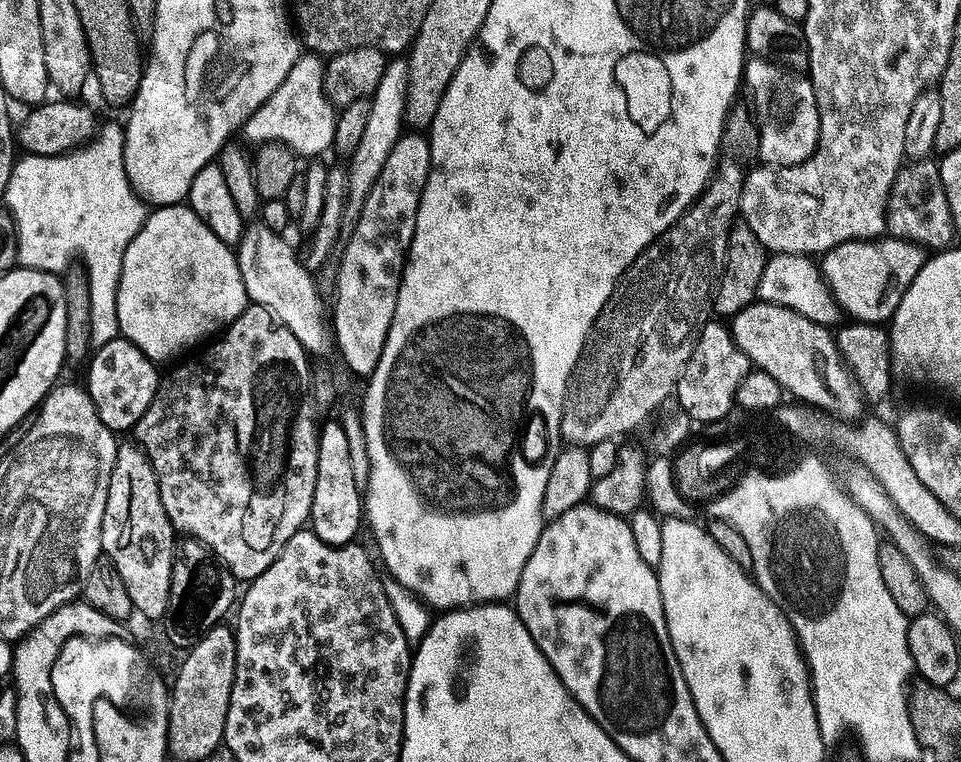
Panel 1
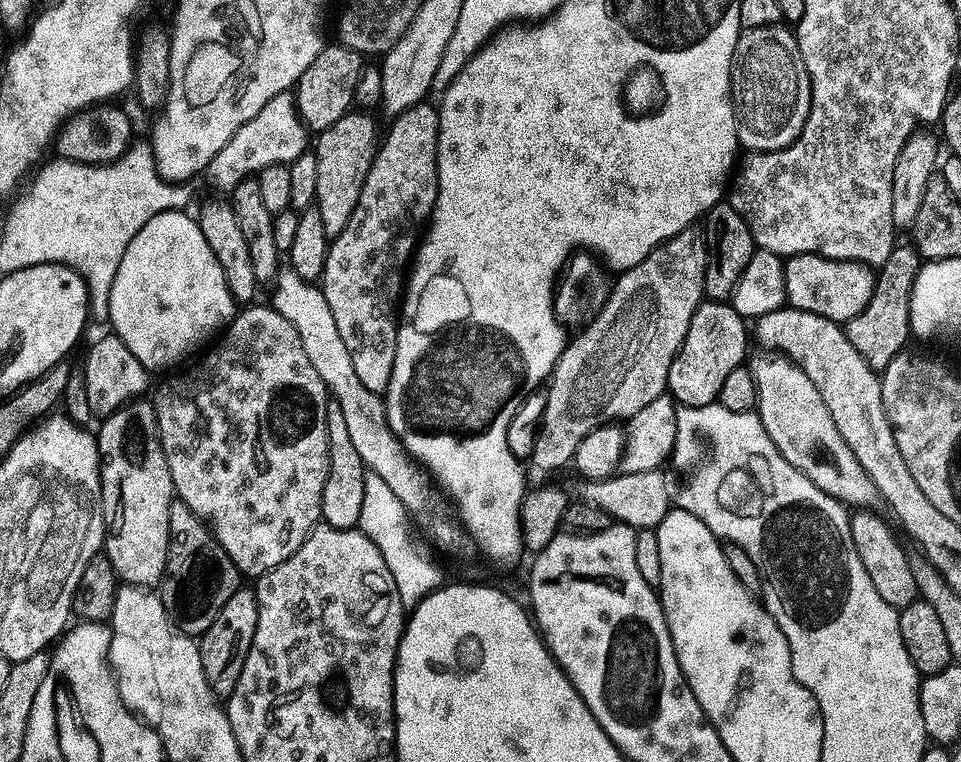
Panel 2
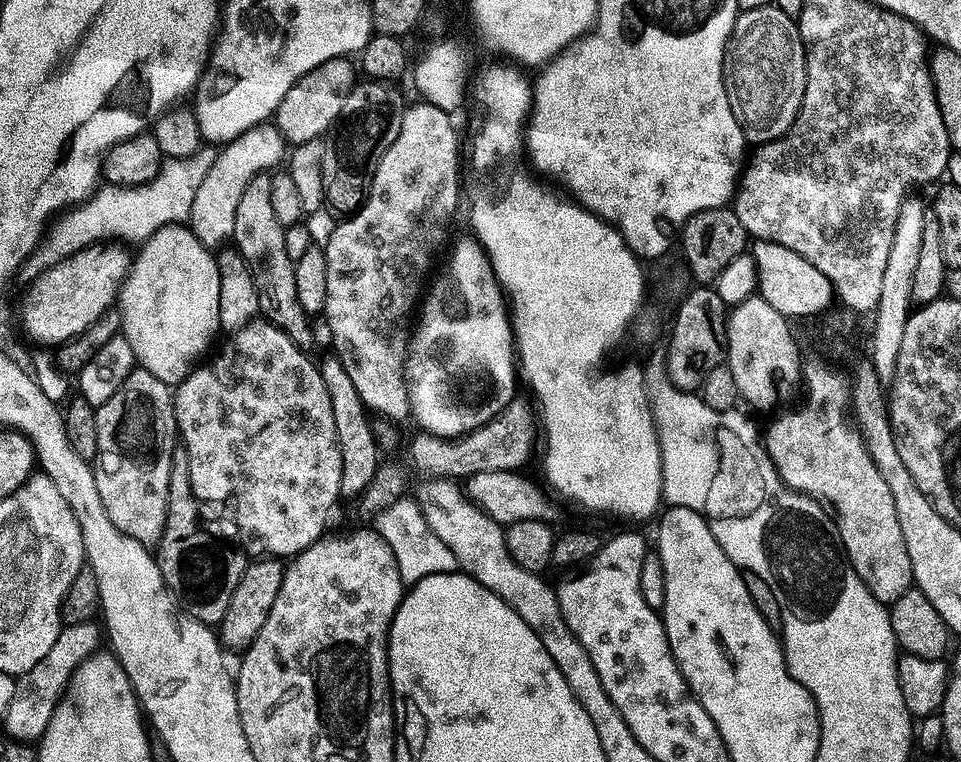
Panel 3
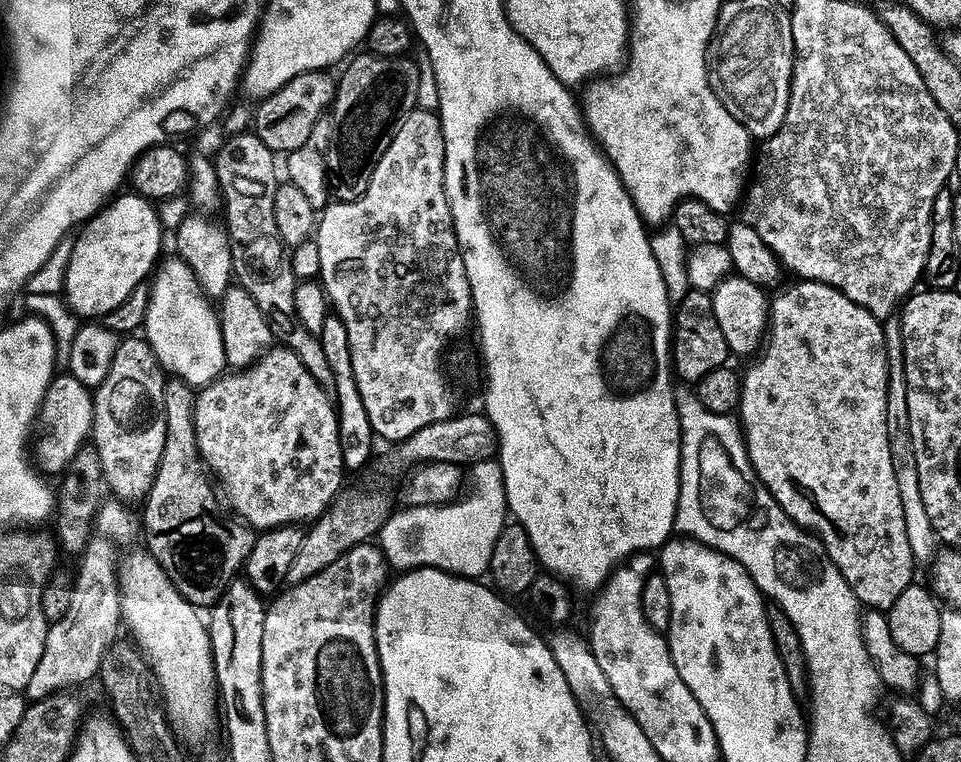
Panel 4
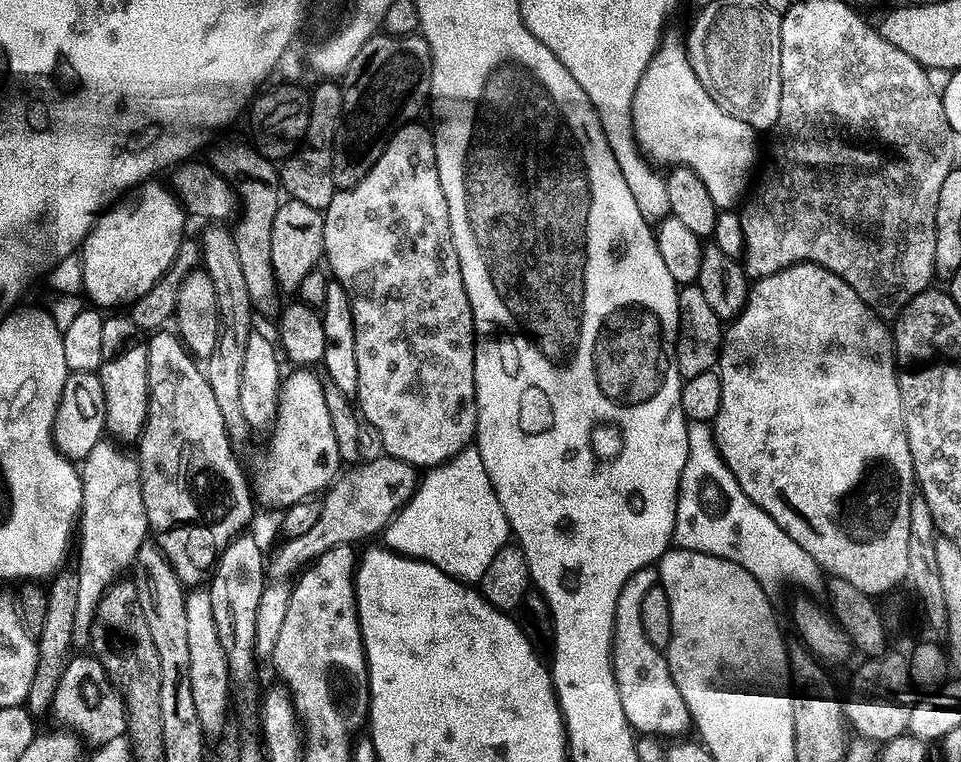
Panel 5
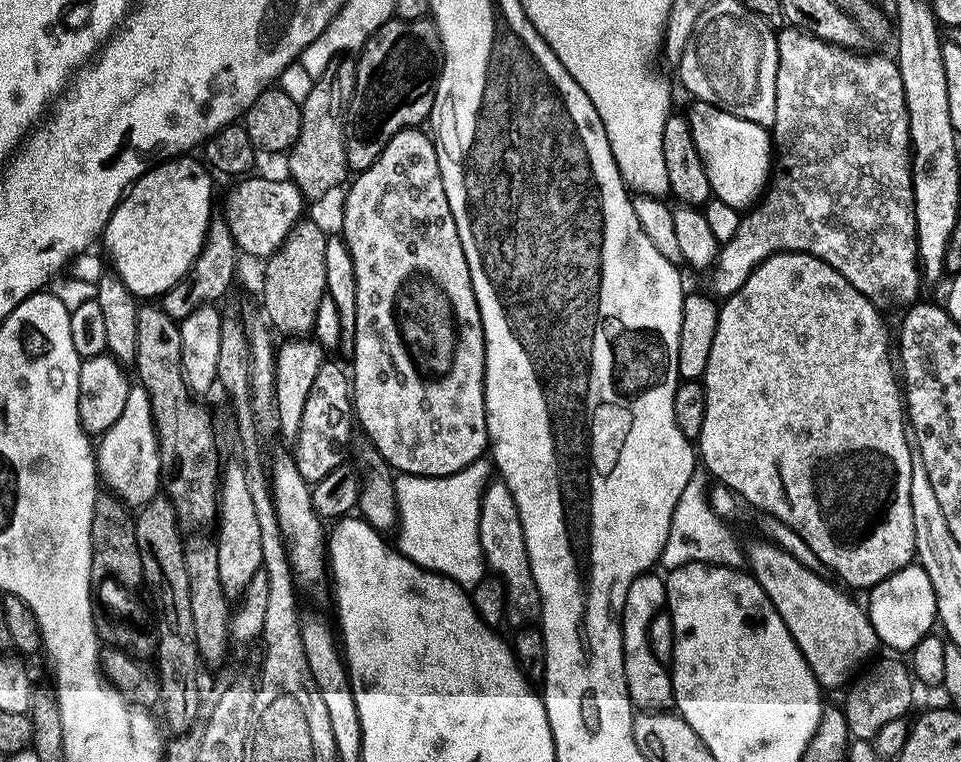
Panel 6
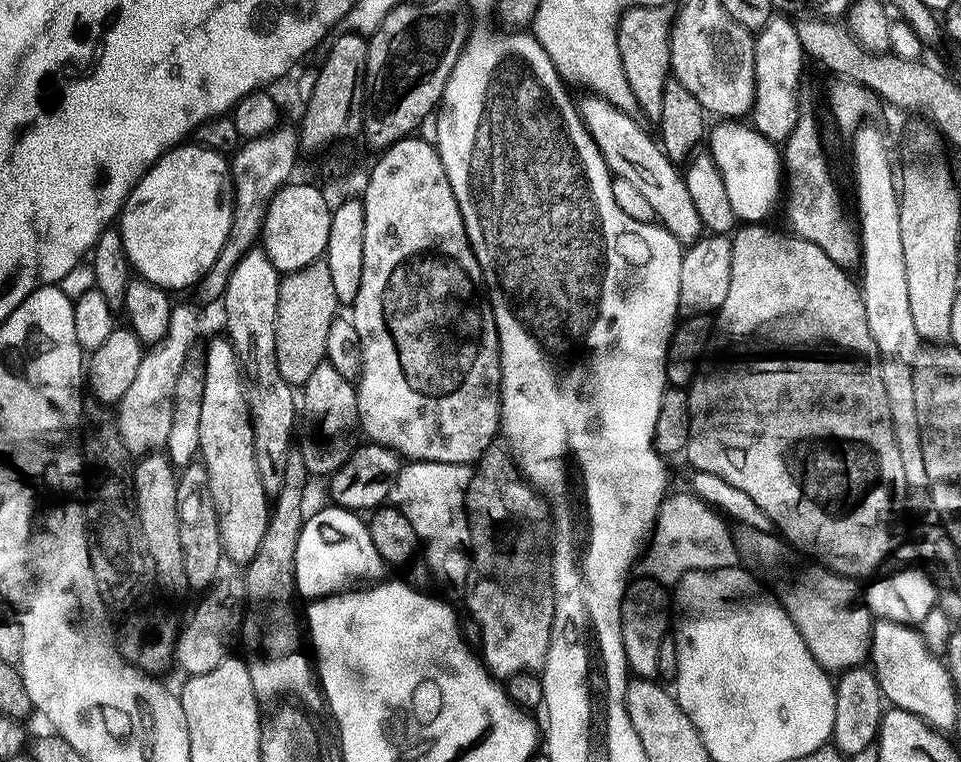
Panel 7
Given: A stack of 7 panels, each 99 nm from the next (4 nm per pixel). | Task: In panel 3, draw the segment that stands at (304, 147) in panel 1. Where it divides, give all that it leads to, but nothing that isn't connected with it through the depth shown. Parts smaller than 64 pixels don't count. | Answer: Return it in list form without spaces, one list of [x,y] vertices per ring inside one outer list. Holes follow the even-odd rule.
[[[271,123],[262,124],[259,128],[251,128],[246,134],[219,149],[217,162],[210,169],[198,194],[195,195],[190,227],[208,249],[220,250],[229,243],[234,234],[234,218],[238,214],[238,205],[242,202],[242,194],[246,194],[246,186],[255,176],[271,173],[285,163],[286,141],[283,134]]]

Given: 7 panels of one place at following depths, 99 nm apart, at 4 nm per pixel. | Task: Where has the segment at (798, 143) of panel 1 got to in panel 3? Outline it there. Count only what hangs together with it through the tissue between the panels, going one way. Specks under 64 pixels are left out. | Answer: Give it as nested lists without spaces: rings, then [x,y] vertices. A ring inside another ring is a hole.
[[[775,6],[741,11],[724,52],[724,89],[749,145],[769,144],[791,130],[804,105],[807,73],[797,21]]]

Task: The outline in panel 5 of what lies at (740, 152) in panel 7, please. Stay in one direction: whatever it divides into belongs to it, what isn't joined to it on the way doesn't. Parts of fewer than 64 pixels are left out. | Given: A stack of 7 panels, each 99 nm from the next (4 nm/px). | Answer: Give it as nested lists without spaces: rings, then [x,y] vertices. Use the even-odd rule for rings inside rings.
[[[669,35],[650,62],[638,86],[638,94],[634,94],[632,121],[640,151],[650,158],[653,165],[668,164],[667,166],[677,168],[689,168],[698,174],[720,210],[735,209],[735,204],[739,205],[745,199],[749,191],[748,179],[752,176],[752,163],[756,160],[758,133],[746,126],[746,122],[730,118],[730,114],[726,114],[718,102],[706,94],[702,82],[698,82],[698,74],[690,62],[685,41],[681,37],[679,40],[678,37]]]

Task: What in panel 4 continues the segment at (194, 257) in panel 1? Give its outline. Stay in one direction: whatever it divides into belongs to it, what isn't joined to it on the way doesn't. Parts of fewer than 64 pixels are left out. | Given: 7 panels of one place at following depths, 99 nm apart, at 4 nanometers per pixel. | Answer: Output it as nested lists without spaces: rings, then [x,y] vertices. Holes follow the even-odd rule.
[[[181,258],[167,260],[165,259],[159,265],[158,271],[155,273],[154,281],[156,280],[156,284],[151,285],[152,298],[143,331],[146,333],[148,344],[154,350],[158,362],[164,367],[165,373],[169,377],[189,384],[194,390],[203,390],[209,388],[214,381],[225,375],[226,369],[229,367],[220,317],[213,301],[209,299],[196,280],[192,267]]]

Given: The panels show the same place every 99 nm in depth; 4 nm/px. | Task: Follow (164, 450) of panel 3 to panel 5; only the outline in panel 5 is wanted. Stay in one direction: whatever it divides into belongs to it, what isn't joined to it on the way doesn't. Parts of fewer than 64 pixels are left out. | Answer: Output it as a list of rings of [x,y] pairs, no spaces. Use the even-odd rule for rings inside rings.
[[[112,314],[105,319],[104,325],[106,326],[106,331],[104,331],[104,345],[102,345],[102,350],[104,351],[104,364],[99,370],[99,375],[104,381],[104,389],[106,390],[106,410],[108,411],[108,432],[111,435],[116,435],[117,441],[120,440],[134,440],[134,442],[139,441],[144,435],[144,428],[148,425],[148,411],[150,410],[150,354],[148,353],[148,340],[146,339],[145,333],[140,331],[140,327],[134,323],[131,315],[124,314],[124,316],[116,316],[120,314]]]

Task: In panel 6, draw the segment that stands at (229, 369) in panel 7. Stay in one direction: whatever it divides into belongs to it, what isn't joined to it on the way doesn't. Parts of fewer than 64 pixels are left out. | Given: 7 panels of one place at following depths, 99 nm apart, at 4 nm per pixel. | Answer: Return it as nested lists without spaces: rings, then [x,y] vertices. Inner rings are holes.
[[[236,462],[223,469],[220,485],[220,515],[218,529],[218,571],[222,574],[222,586],[228,597],[243,597],[248,584],[263,569],[261,527],[258,526],[257,511],[254,510],[253,496],[249,493],[243,463]]]

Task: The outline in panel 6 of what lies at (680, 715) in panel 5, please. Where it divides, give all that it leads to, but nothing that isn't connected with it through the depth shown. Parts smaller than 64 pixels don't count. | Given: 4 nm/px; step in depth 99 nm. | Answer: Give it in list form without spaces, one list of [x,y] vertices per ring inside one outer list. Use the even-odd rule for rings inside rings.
[[[645,574],[640,576],[634,586],[630,586],[624,603],[622,627],[624,629],[624,665],[626,682],[633,705],[651,714],[673,707],[672,678],[665,661],[654,656],[650,644],[650,626],[657,615],[665,611],[668,603],[668,585],[663,575]]]

